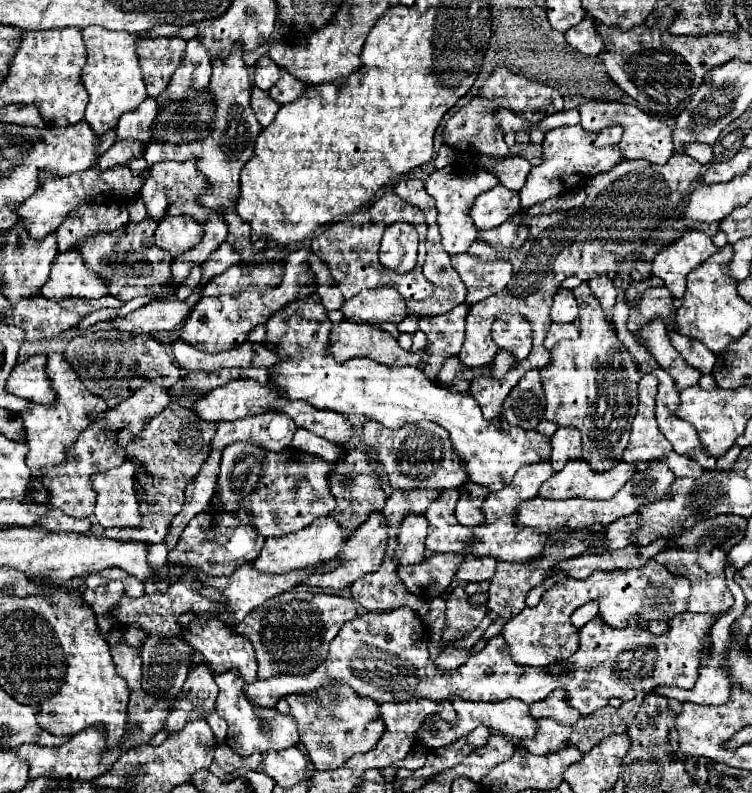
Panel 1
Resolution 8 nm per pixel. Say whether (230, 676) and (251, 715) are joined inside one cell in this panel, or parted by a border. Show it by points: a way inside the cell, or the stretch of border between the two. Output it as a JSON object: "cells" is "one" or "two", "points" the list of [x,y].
{"cells":"one","points":[[232,711],[243,716]]}

